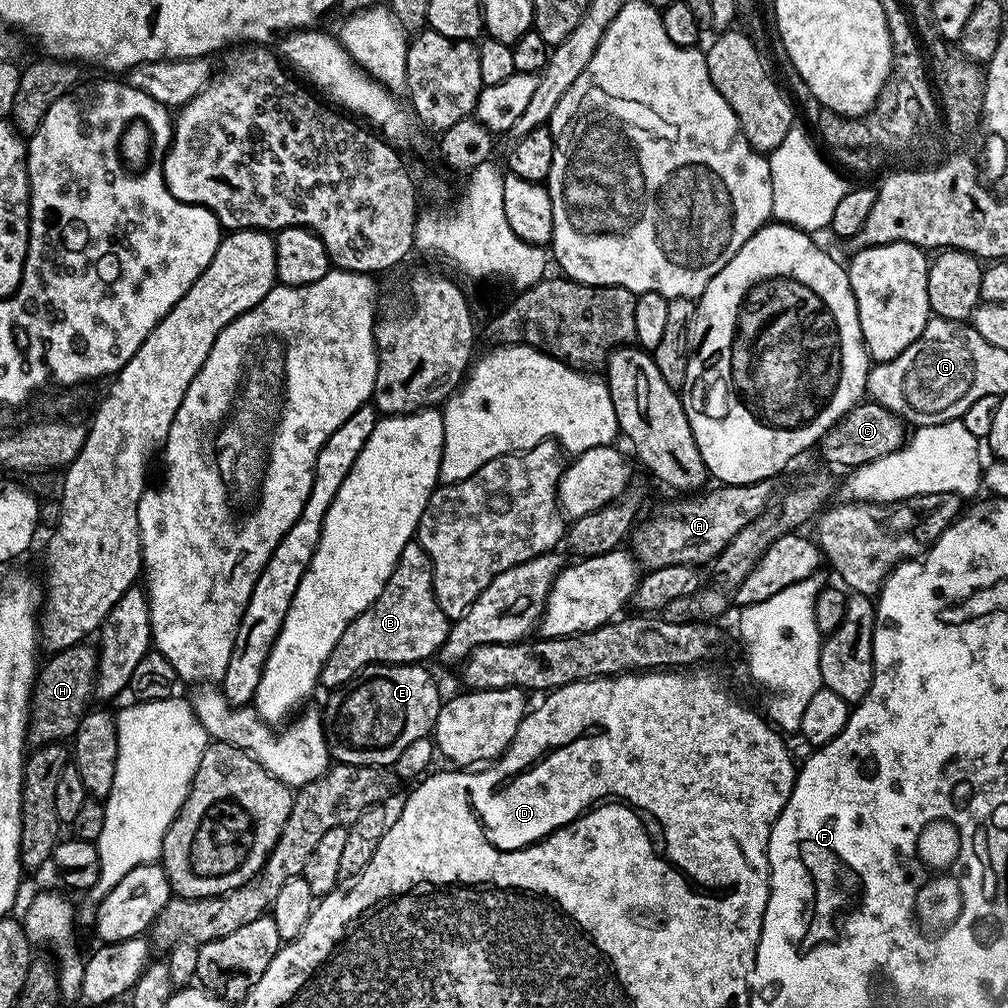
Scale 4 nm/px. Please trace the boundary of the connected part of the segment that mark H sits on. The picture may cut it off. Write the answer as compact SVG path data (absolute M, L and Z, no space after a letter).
M88 642L75 644L61 652L51 653L45 664L43 661L32 690L28 713L28 740L33 745L64 742L75 737L80 719L89 707L88 699L91 701L94 696L98 652L90 645Z

